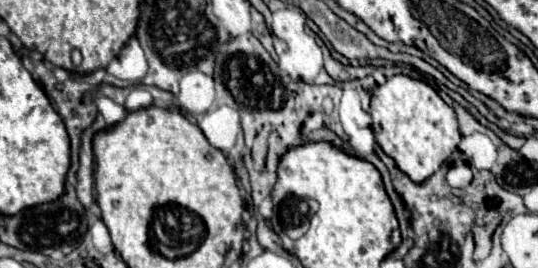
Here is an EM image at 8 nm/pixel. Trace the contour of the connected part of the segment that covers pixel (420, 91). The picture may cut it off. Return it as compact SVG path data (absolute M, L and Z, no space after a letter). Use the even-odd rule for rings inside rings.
M395 75L385 85L377 85L371 97L371 129L379 147L415 183L429 179L457 149L461 133L455 111L423 81Z

